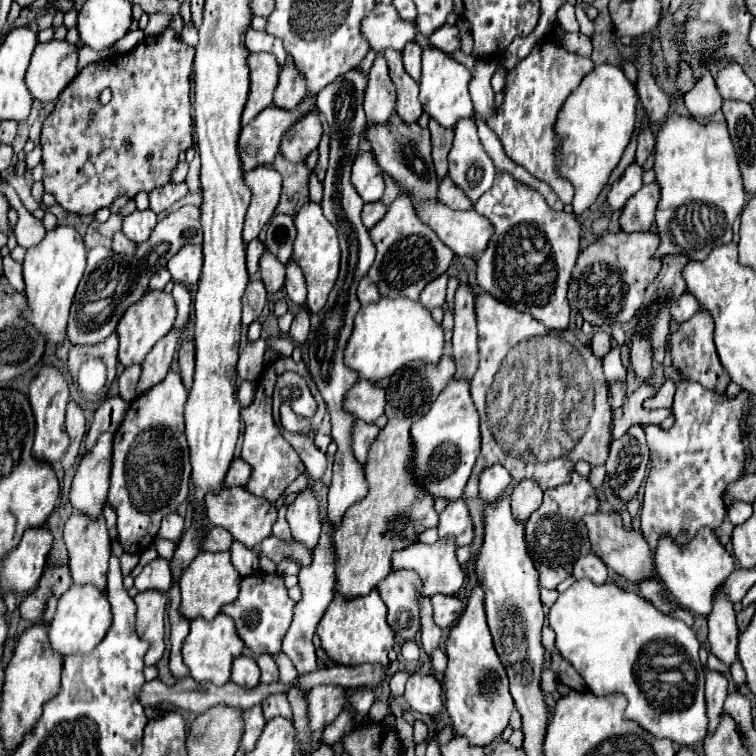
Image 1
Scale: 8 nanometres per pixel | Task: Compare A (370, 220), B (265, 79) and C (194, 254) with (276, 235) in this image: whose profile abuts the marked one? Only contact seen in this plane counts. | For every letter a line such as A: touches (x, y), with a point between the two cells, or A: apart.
A: apart
B: apart
C: apart

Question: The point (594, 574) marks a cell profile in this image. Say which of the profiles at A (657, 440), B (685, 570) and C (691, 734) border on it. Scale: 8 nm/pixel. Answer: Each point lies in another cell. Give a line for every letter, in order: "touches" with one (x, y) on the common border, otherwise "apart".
A: apart
B: apart
C: touches (592, 581)

